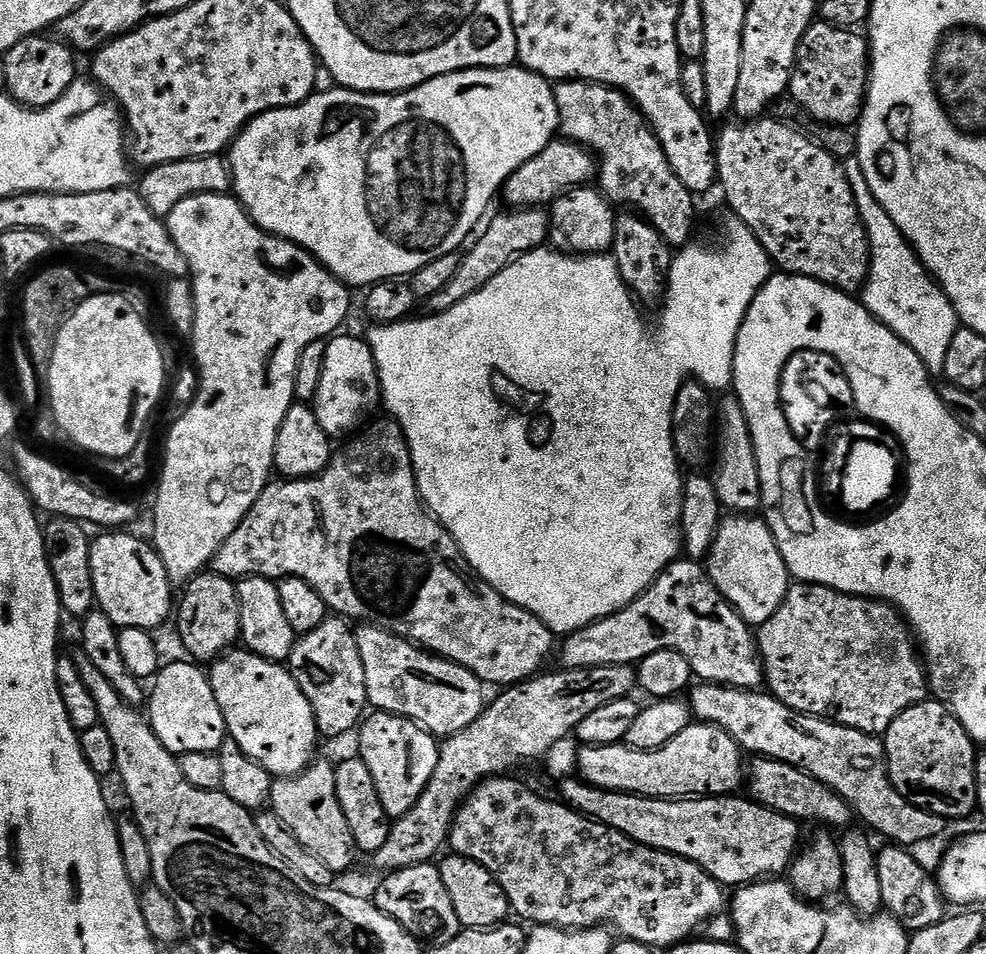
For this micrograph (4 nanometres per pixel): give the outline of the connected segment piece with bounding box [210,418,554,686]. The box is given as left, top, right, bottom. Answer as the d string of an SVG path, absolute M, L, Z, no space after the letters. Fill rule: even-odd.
M383 419L378 421L369 432L364 432L361 436L358 436L359 434L353 435L348 441L353 440L341 452L339 449L333 455L332 461L325 466L319 476L306 476L303 480L280 478L277 479L277 484L276 481L269 483L264 493L258 498L258 502L254 502L254 506L250 506L246 518L242 518L238 530L234 530L234 534L230 534L230 538L226 538L224 545L214 554L210 565L211 571L229 578L264 576L267 580L277 582L283 580L285 576L302 578L302 582L310 582L310 586L314 586L314 590L318 590L318 594L322 594L322 598L333 613L352 622L375 624L377 628L386 628L395 636L402 636L404 639L412 641L413 644L419 644L421 648L442 657L443 660L449 660L466 670L470 670L470 674L474 674L488 686L491 684L511 686L537 675L545 667L543 664L547 662L548 655L551 652L553 655L554 633L533 612L527 612L524 608L511 604L502 594L498 594L498 590L494 590L485 580L480 579L473 572L452 535L443 528L435 516L426 511L426 505L420 499L420 488L416 484L412 455L408 449L408 440L404 436L404 431L400 429L400 425L395 420Z

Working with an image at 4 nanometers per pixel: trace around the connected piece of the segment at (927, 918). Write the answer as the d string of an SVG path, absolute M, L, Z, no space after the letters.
M889 843L888 848L880 848L876 854L878 866L878 882L882 885L882 908L887 915L895 918L907 928L909 933L926 930L926 926L934 926L946 915L946 901L940 895L937 877L932 876L911 856L907 847Z

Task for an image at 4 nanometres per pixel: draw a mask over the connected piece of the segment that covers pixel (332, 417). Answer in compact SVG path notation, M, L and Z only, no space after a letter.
M333 335L325 343L322 379L312 408L318 424L330 438L353 433L368 410L376 404L378 406L381 399L380 379L377 378L372 348L363 337L344 335Z

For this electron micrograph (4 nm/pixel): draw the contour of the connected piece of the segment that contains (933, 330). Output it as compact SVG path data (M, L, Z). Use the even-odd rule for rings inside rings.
M851 156L842 163L854 194L855 205L858 206L860 225L867 234L869 266L868 277L862 289L862 303L873 317L918 354L931 377L941 377L946 351L960 327L959 316L948 296L913 251L912 245L874 198L862 172L859 156Z

